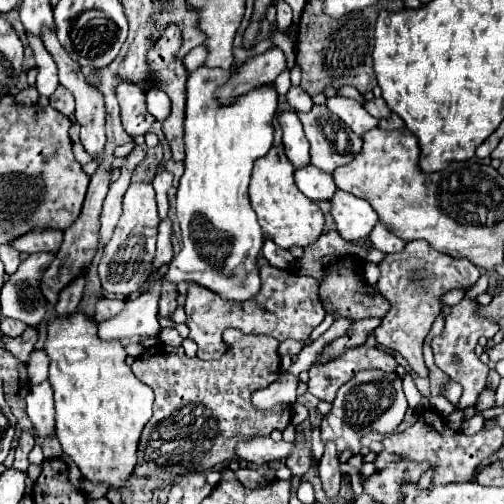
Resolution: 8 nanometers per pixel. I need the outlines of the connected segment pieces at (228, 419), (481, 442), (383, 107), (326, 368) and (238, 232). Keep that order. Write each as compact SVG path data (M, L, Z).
M227 330L225 342L229 350L213 362L205 362L201 358L189 358L181 346L173 348L167 344L155 344L145 348L143 354L135 360L133 374L153 388L155 404L153 404L153 418L145 424L143 434L139 438L137 450L137 466L133 470L135 476L153 478L153 480L175 480L189 472L203 472L213 468L215 464L227 462L235 458L235 448L239 442L253 440L257 436L269 436L271 430L283 430L291 420L291 406L277 406L269 412L257 412L251 408L249 394L255 388L263 388L279 378L279 342L271 336L249 336L241 330Z
M423 412L417 418L417 424L409 428L409 442L407 434L399 434L399 438L385 438L383 446L385 452L393 458L407 458L407 460L427 460L433 466L437 466L433 484L449 484L449 482L467 482L475 480L475 472L479 464L493 456L503 444L503 430L481 430L475 436L465 436L463 432L455 432L449 426L445 426L445 420L437 412Z
M375 98L375 100L371 100L371 102L365 102L365 110L367 110L371 116L375 116L375 118L387 118L387 116L391 114L391 110L387 108L387 104L385 104L383 98Z
M347 348L341 356L331 358L325 364L313 364L309 368L309 392L321 400L333 402L339 386L365 368L395 370L395 360L381 348Z
M201 64L197 70L189 72L185 84L187 106L183 124L185 174L181 176L177 188L177 216L183 234L183 248L171 260L169 270L159 276L155 286L143 292L135 302L129 302L119 316L99 324L99 336L103 340L157 336L161 332L157 304L165 282L197 282L219 296L237 302L249 300L259 290L261 282L257 274L257 258L261 256L263 232L249 204L247 190L253 162L259 156L265 156L273 144L273 118L277 114L279 94L273 84L263 84L241 96L233 96L229 104L221 104L215 92L237 72L237 64L229 70Z

